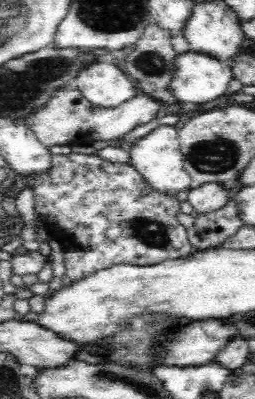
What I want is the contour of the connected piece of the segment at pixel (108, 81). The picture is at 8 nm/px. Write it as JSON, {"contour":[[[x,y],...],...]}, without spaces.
{"contour":[[[111,59],[84,68],[74,80],[81,95],[99,109],[114,109],[140,94],[135,82]]]}

